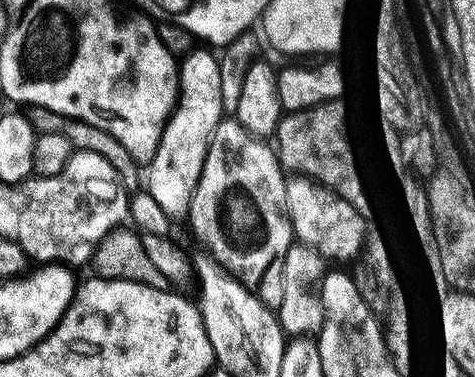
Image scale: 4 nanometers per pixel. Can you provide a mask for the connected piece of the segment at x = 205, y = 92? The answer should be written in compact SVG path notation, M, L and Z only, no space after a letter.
M198 48L182 57L178 65L179 93L175 106L163 128L157 154L153 154L145 168L145 192L168 218L186 217L205 160L207 144L224 115L223 92L219 89L219 64L213 53L206 52L211 50Z

